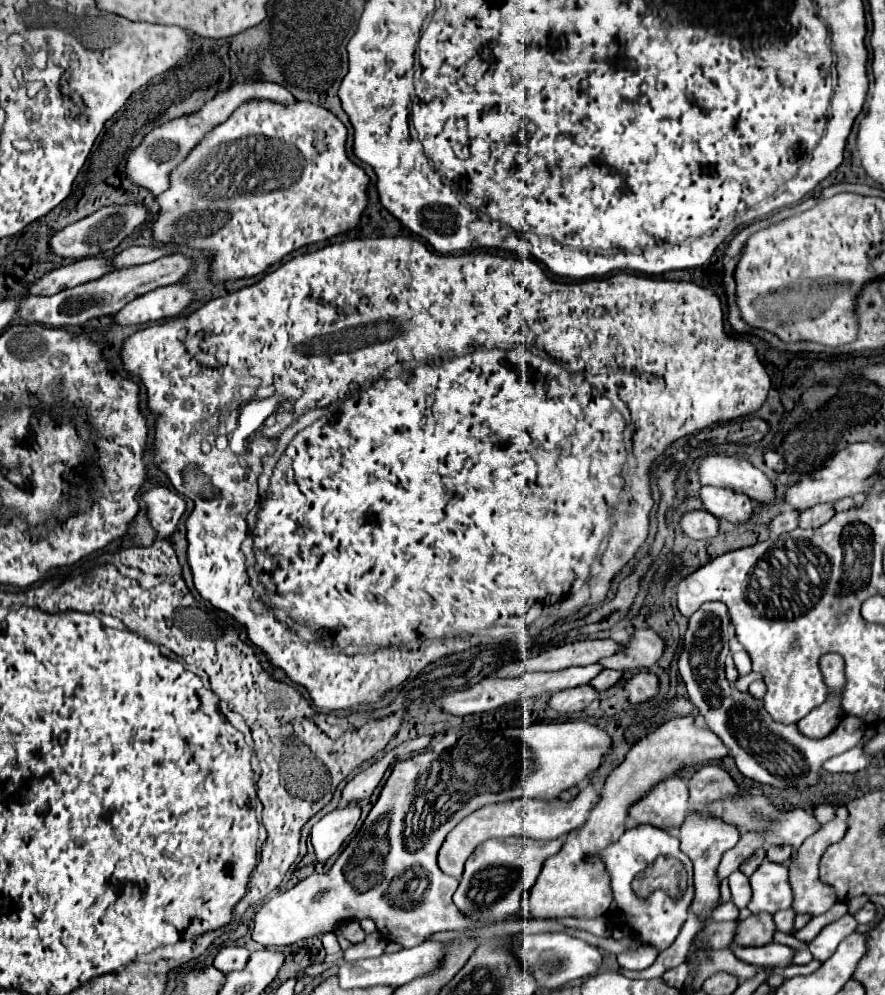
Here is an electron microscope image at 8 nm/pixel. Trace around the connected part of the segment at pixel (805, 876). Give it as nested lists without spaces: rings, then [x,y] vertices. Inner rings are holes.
[[[837,807],[837,817],[831,823],[825,823],[815,835],[811,835],[795,851],[793,861],[789,863],[789,879],[791,879],[791,887],[793,887],[793,909],[797,913],[821,915],[821,913],[825,913],[827,909],[831,909],[835,905],[835,893],[831,893],[831,889],[827,889],[827,885],[823,885],[817,877],[817,861],[831,843],[843,839],[843,833],[847,833],[847,809]]]

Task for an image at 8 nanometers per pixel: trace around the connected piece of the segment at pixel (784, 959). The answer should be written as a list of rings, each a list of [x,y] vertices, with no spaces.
[[[769,943],[763,947],[741,947],[741,945],[731,945],[729,947],[733,955],[745,963],[759,965],[759,967],[785,967],[791,963],[793,949],[779,945],[779,943]]]

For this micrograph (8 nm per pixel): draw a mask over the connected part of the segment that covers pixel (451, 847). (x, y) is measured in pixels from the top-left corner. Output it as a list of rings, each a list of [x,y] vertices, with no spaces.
[[[587,787],[581,791],[573,801],[563,799],[551,799],[551,801],[539,801],[539,799],[519,799],[519,801],[503,801],[499,805],[485,805],[477,809],[475,813],[467,815],[459,825],[445,837],[441,849],[439,849],[439,869],[455,879],[461,879],[463,875],[463,863],[471,855],[471,851],[483,843],[485,839],[505,839],[505,837],[529,837],[529,839],[557,839],[567,835],[569,831],[581,827],[589,815],[589,811],[599,801],[599,795]]]

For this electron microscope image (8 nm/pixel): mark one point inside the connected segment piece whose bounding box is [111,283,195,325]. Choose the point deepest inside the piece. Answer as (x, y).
(169, 301)

